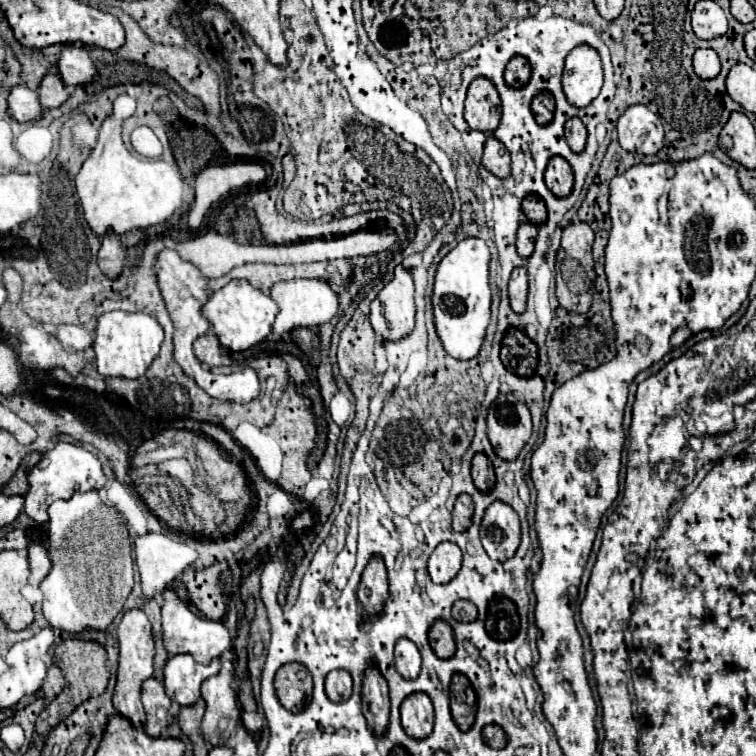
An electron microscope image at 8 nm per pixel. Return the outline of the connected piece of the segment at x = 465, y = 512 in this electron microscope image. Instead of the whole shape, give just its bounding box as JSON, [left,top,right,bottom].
[452,494,474,532]

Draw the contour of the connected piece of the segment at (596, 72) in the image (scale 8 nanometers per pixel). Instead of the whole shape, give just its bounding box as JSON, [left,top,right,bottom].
[562,46,602,106]

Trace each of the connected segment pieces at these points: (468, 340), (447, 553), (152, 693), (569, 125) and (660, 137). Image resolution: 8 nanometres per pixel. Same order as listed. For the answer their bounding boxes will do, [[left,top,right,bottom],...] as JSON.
[[434,238,490,360],[428,542,462,582],[140,678,174,736],[564,118,586,152],[616,104,664,154]]

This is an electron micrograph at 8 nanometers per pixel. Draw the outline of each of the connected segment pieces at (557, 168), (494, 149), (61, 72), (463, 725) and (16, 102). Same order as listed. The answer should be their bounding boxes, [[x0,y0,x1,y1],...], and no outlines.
[[544,156,574,198],[482,134,510,178],[56,44,96,86],[450,674,476,730],[8,84,42,122]]

